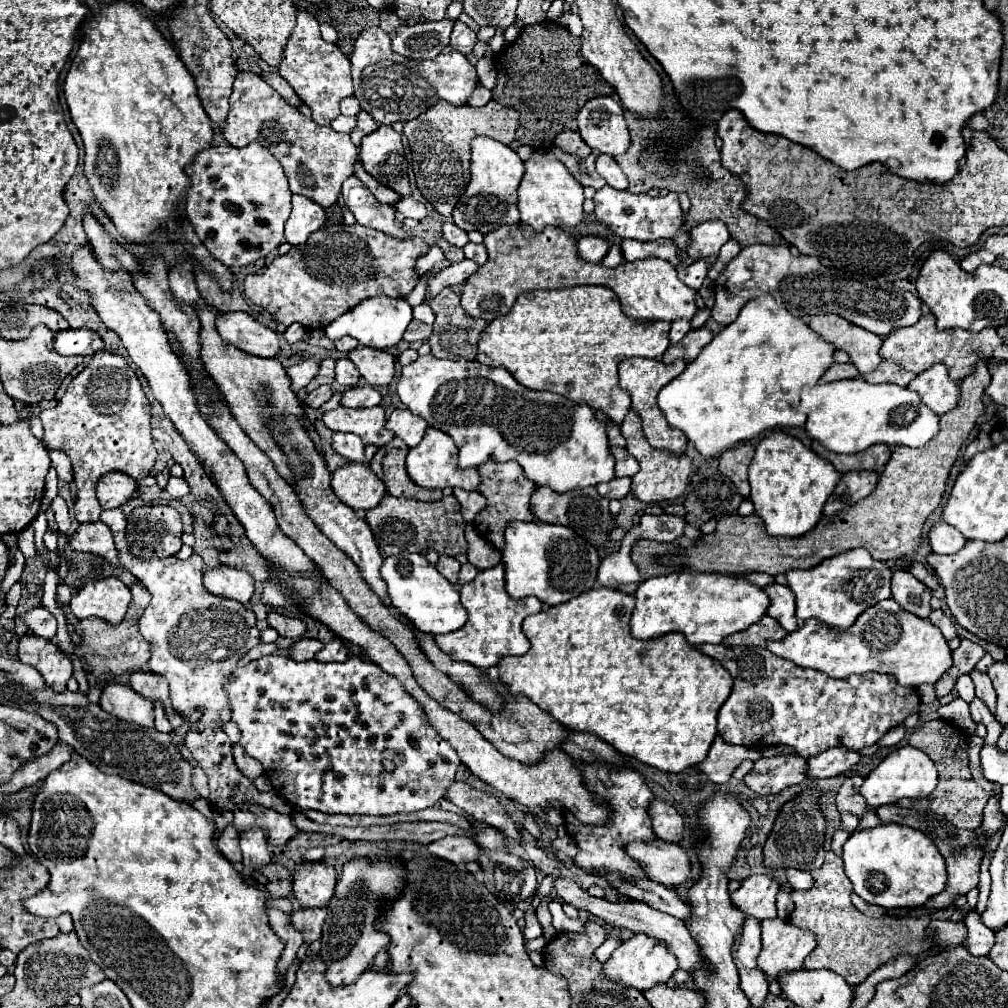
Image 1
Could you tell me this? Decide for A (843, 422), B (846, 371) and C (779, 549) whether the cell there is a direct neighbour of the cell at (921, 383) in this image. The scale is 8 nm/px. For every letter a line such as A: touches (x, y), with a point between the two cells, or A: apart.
A: touches (923, 401)
B: apart
C: touches (956, 402)

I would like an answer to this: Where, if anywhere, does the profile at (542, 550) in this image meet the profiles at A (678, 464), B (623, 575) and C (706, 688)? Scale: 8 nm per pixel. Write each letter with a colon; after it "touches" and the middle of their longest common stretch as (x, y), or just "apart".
A: apart
B: touches (597, 572)
C: touches (574, 597)

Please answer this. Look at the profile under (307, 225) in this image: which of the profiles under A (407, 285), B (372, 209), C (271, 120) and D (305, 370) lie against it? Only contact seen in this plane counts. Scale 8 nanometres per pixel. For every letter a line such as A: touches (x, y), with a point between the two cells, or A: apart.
A: touches (308, 237)
B: apart
C: touches (310, 199)
D: apart

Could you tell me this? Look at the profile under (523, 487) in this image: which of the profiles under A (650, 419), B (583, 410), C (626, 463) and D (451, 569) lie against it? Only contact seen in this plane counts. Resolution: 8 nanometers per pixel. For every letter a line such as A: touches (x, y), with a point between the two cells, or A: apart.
A: apart
B: touches (516, 463)
C: apart
D: apart

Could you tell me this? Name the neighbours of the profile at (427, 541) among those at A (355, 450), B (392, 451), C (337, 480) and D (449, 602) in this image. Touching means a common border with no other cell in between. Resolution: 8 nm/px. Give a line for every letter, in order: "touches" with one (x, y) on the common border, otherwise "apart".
A: apart
B: touches (414, 498)
C: touches (377, 505)
D: touches (405, 551)

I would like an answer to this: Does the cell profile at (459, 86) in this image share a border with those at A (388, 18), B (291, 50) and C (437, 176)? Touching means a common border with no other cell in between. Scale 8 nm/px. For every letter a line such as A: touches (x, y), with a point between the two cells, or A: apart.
A: touches (405, 55)
B: touches (351, 75)
C: touches (433, 105)

